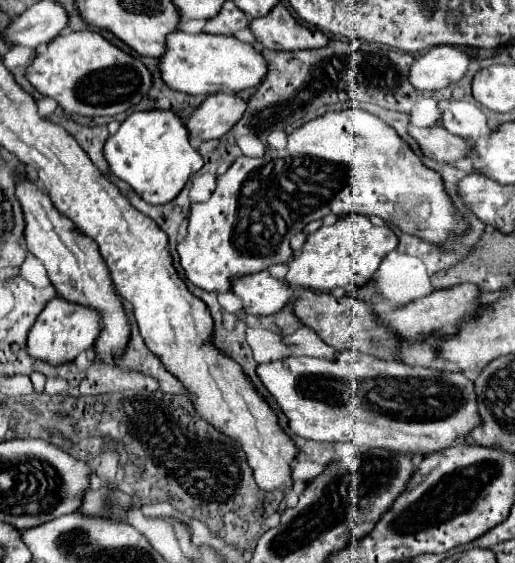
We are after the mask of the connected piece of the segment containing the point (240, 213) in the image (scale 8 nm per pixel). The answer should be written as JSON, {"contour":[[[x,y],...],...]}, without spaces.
{"contour":[[[360,108],[326,112],[324,116],[306,122],[288,136],[286,148],[266,148],[264,158],[254,160],[240,156],[226,174],[216,178],[216,184],[216,190],[206,202],[192,206],[188,236],[178,244],[180,264],[186,270],[188,280],[208,292],[230,292],[236,276],[256,274],[274,264],[288,264],[292,258],[290,238],[302,232],[308,222],[322,220],[328,214],[342,216],[356,212],[380,216],[402,232],[436,246],[444,246],[452,238],[464,236],[470,228],[470,222],[456,210],[448,196],[442,176],[436,170],[430,170],[392,126]]]}

